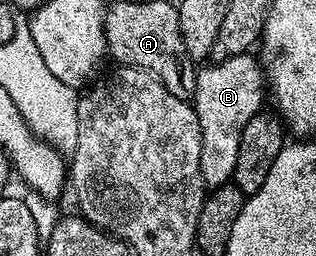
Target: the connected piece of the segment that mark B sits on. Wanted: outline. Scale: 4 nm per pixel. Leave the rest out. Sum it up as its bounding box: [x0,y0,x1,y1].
[193,53,265,187]

